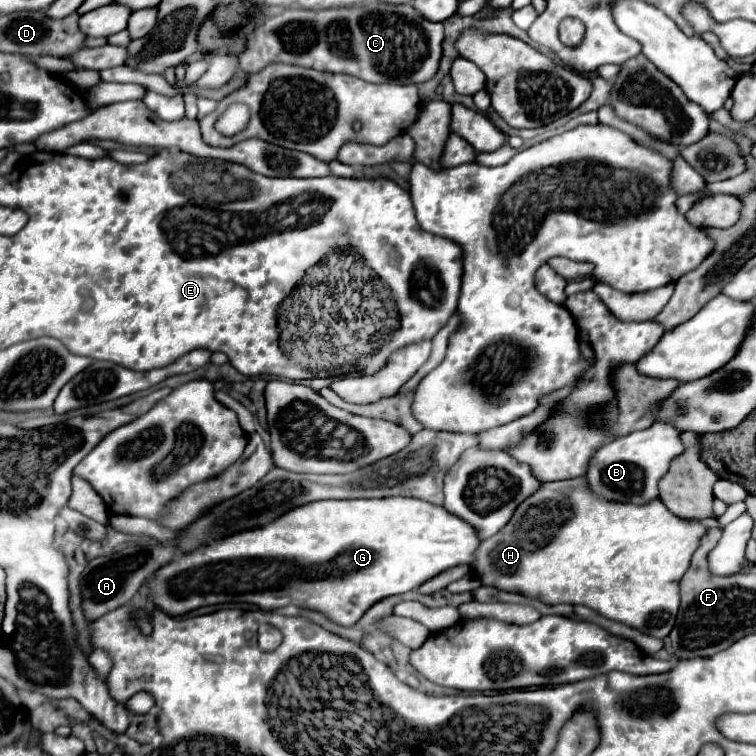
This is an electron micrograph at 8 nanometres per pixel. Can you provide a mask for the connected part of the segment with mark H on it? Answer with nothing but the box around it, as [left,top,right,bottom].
[471,478,705,638]

